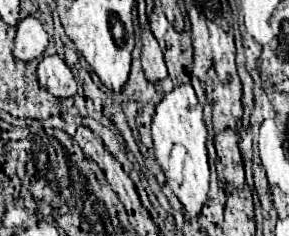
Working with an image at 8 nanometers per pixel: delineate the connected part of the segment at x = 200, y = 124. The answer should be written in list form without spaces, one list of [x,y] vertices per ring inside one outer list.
[[[191,83],[177,85],[161,99],[161,103],[157,103],[151,131],[153,131],[155,157],[167,177],[167,185],[179,197],[187,213],[199,215],[209,191],[209,163],[205,147],[207,127],[203,121],[203,107],[197,101]]]

